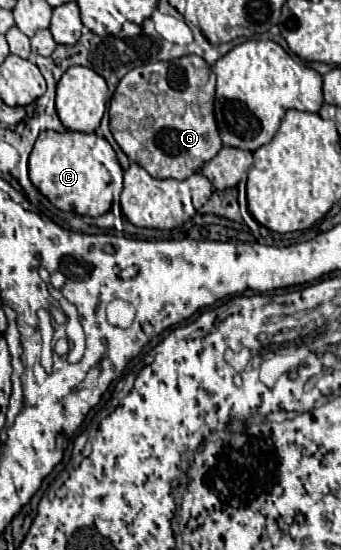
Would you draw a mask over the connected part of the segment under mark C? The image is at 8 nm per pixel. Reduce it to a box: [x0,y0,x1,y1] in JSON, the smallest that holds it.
[28,131,124,217]

